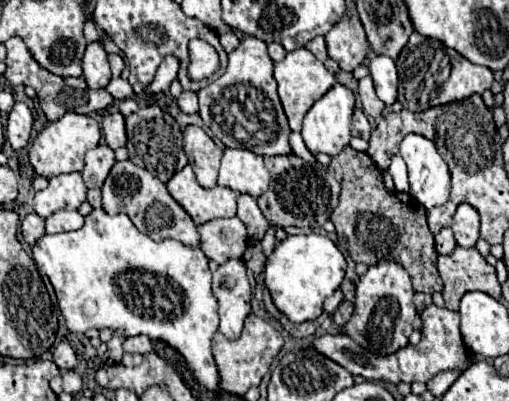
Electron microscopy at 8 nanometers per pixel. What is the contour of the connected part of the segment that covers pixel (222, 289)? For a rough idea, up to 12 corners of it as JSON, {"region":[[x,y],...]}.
{"region":[[241,260],[213,274],[213,296],[227,340],[241,336],[251,286]]}

